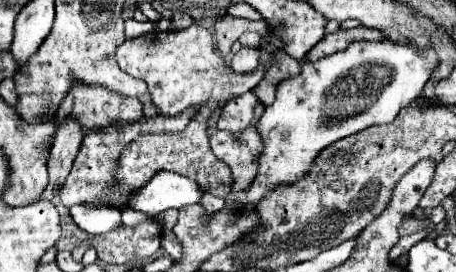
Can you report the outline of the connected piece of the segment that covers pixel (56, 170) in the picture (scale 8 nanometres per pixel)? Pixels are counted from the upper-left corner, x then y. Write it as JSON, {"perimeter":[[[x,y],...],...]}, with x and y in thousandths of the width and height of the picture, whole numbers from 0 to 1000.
{"perimeter":[[[140,445],[123,496],[118,496],[118,526],[114,526],[114,555],[110,555],[110,585],[105,585],[105,680],[92,710],[92,732],[118,732],[127,717],[127,702],[136,695],[154,621],[158,621],[158,592],[171,570],[171,548],[180,533],[180,474],[171,467],[167,445]]]}

